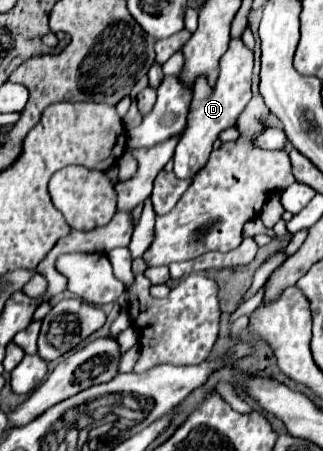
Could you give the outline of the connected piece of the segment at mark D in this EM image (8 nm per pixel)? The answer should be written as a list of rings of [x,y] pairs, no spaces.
[[[231,38],[227,52],[219,60],[219,76],[215,86],[205,80],[205,76],[199,76],[195,80],[195,94],[191,102],[189,122],[183,130],[179,144],[175,148],[175,176],[177,178],[191,178],[195,176],[209,160],[213,142],[217,140],[219,132],[233,126],[245,104],[251,100],[251,72],[253,72],[253,52],[245,46],[241,38]]]

